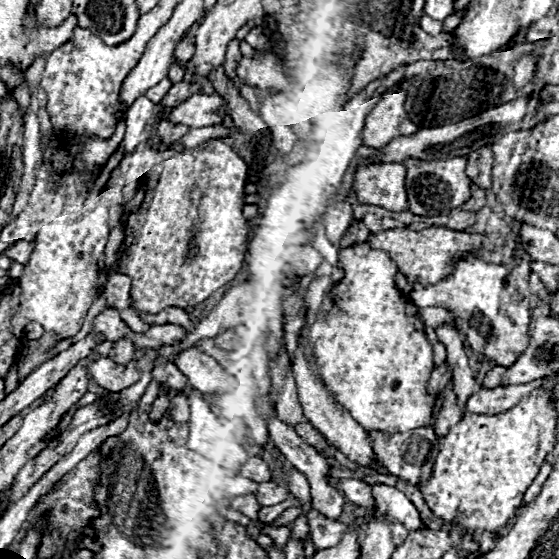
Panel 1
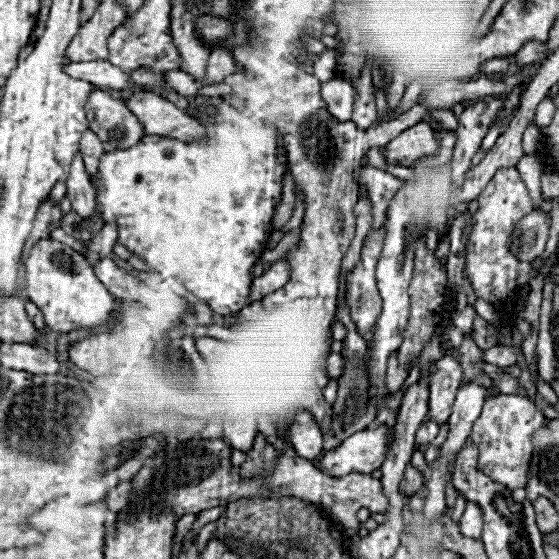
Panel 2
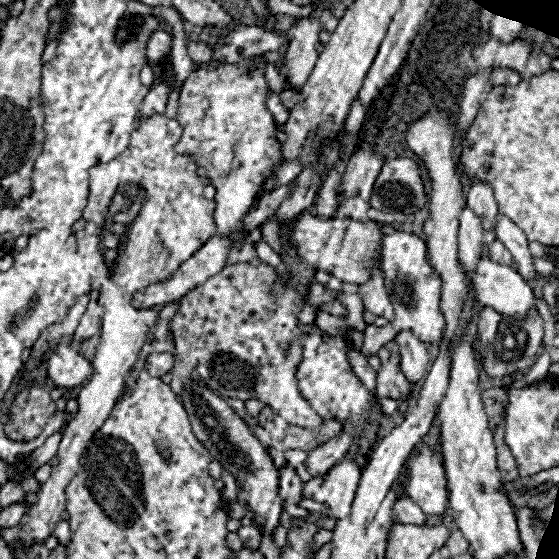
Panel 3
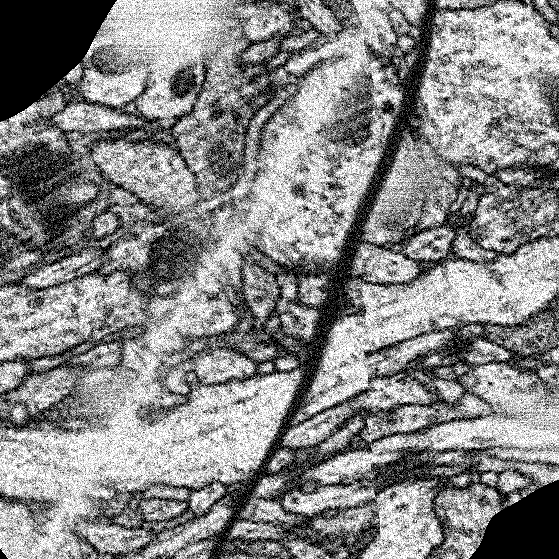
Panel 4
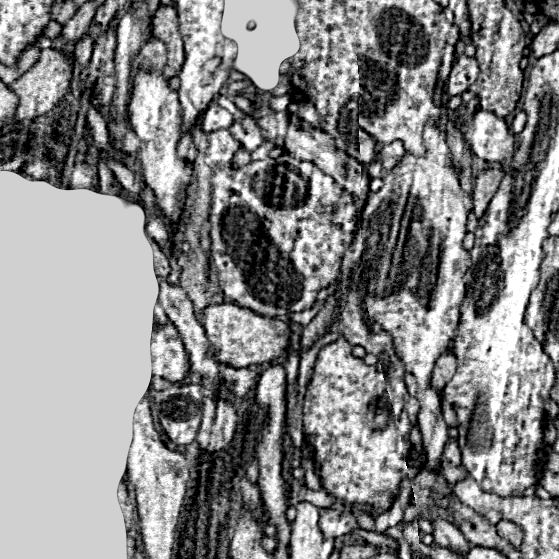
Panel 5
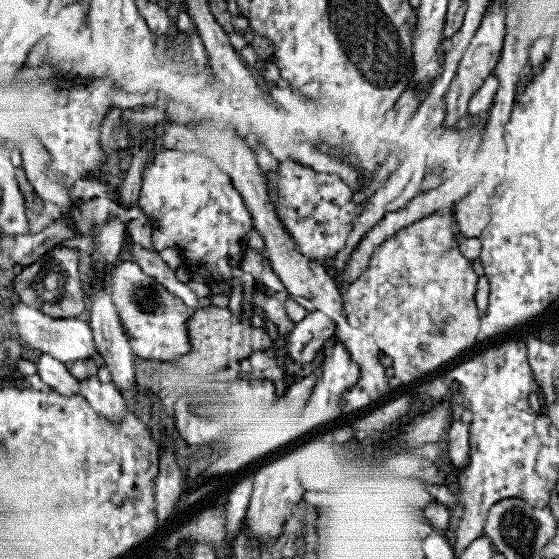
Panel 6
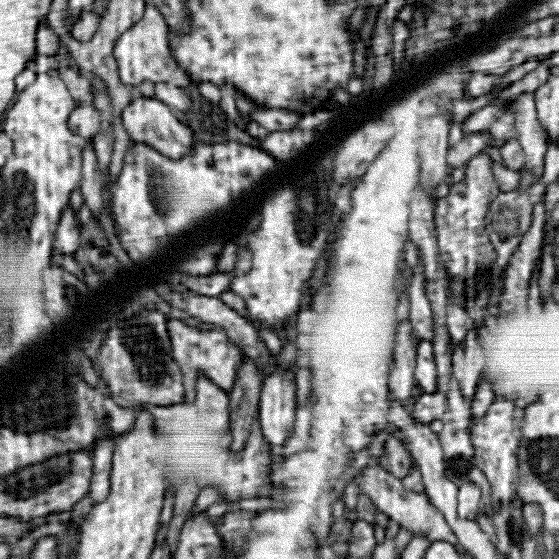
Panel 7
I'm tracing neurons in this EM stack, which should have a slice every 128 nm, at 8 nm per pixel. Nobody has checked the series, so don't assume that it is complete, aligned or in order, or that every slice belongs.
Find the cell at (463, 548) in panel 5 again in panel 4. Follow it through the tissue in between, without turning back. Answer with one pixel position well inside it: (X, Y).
(203, 501)

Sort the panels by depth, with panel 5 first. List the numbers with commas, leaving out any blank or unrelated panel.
5, 3, 6, 1, 2, 7, 4

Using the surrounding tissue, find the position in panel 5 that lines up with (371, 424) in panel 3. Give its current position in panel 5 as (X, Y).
(136, 176)

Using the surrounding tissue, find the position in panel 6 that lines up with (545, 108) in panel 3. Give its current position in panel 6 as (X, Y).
(95, 541)

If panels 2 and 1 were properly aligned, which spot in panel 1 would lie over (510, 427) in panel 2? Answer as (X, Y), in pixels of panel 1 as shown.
(78, 87)

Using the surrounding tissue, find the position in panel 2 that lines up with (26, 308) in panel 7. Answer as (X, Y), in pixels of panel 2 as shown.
(0, 273)

